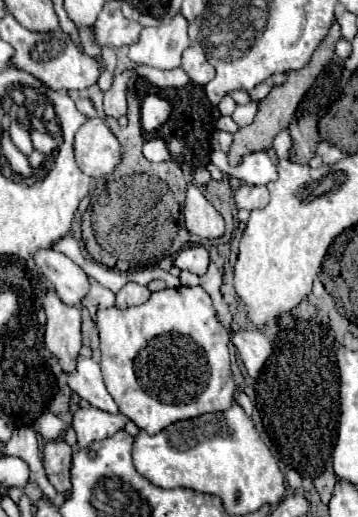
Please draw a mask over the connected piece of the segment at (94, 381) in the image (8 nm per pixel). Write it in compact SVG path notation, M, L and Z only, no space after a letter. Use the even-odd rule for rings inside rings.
M77 356L77 368L73 372L61 370L59 376L65 378L71 392L75 392L83 400L87 400L91 406L105 410L109 414L117 414L117 404L109 396L109 392L103 384L101 368L93 358Z

